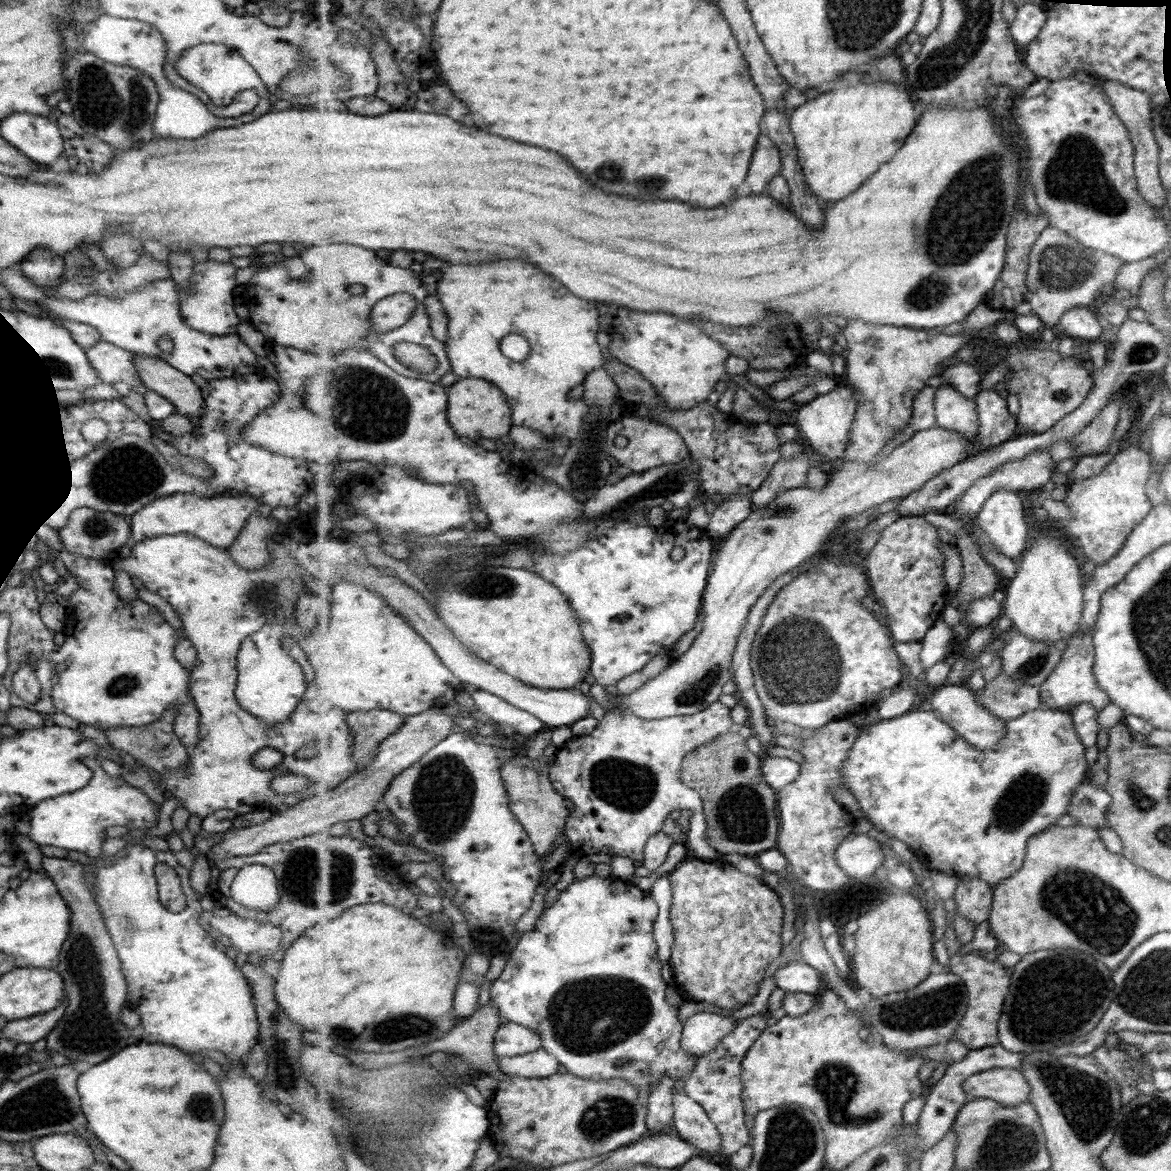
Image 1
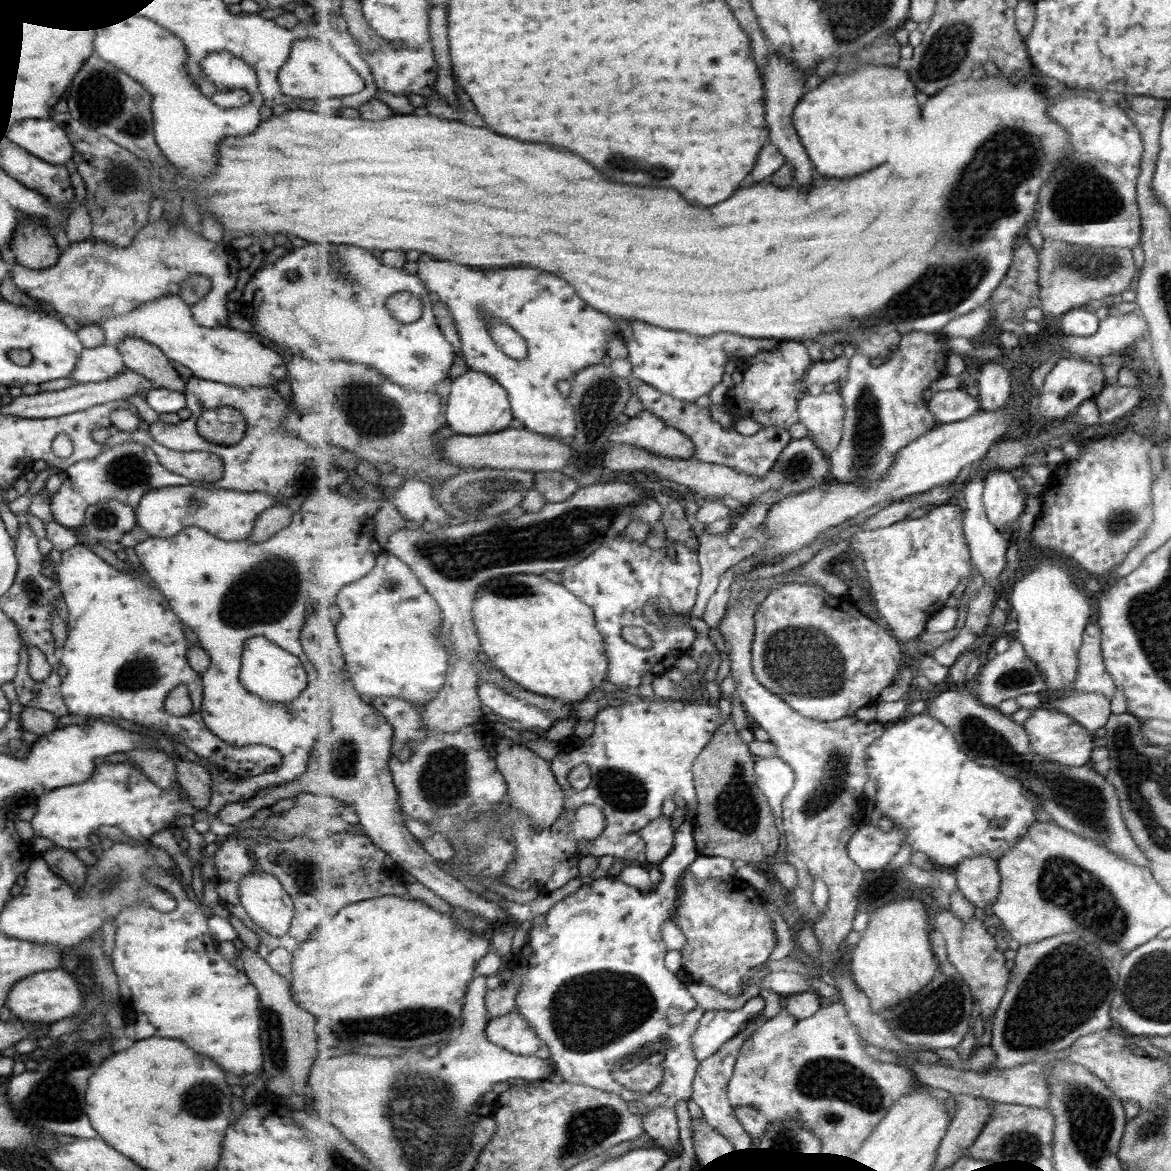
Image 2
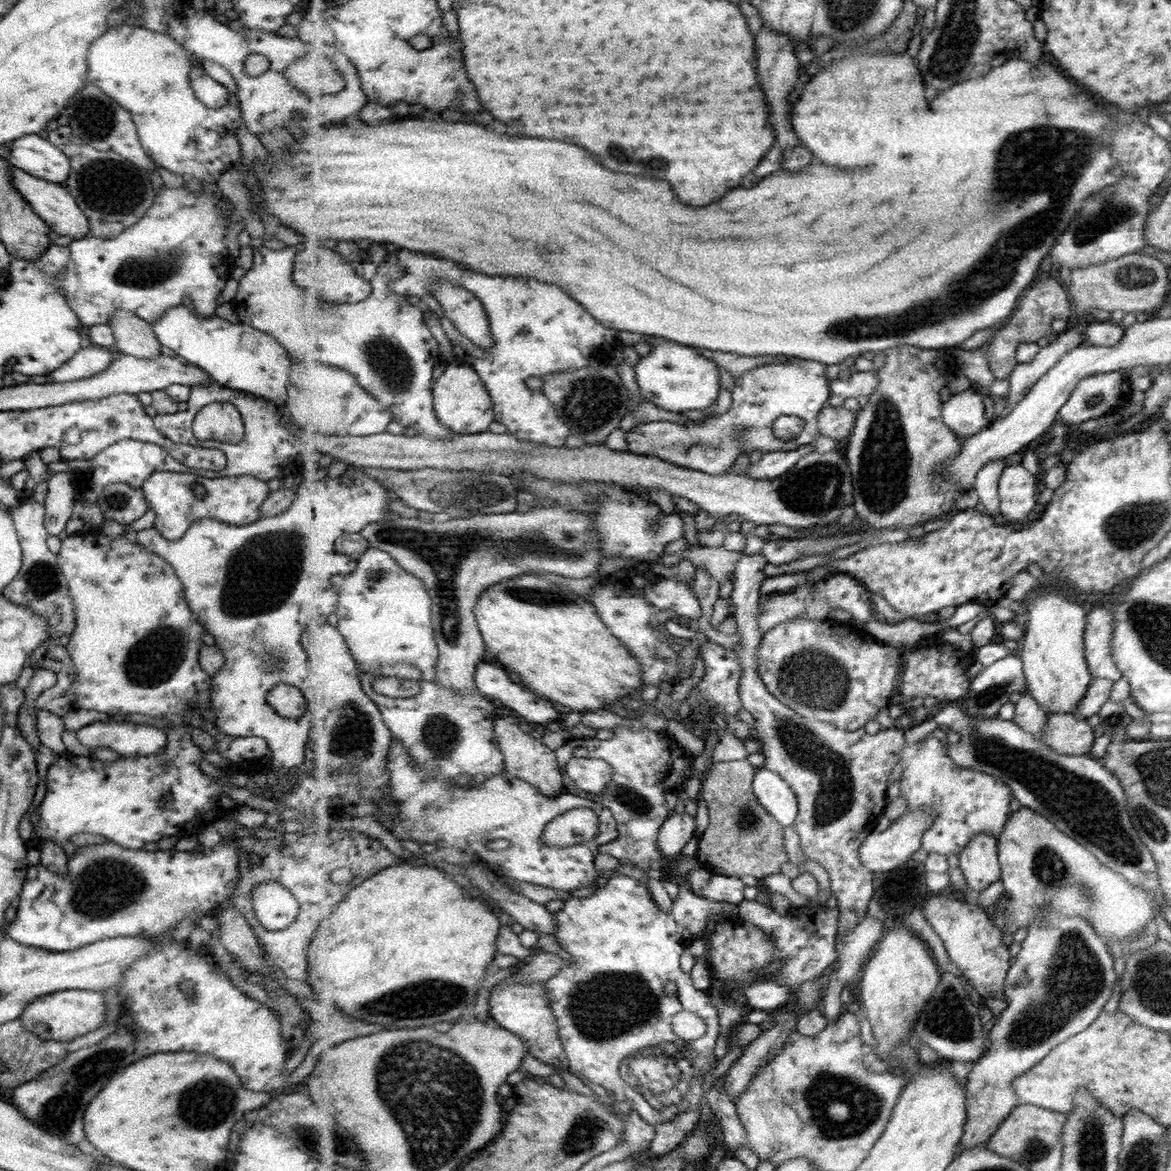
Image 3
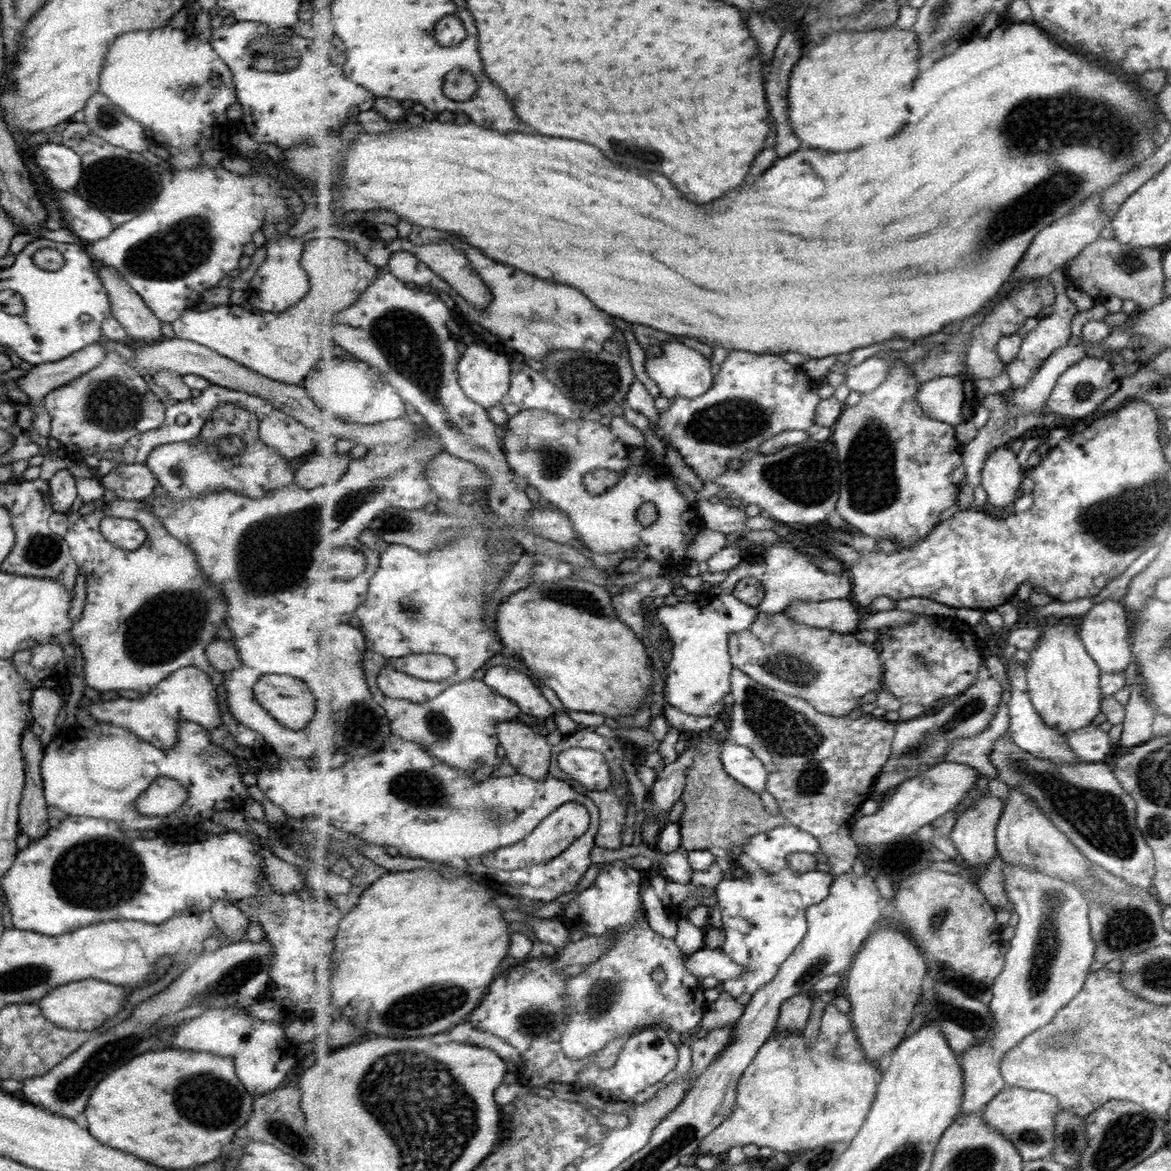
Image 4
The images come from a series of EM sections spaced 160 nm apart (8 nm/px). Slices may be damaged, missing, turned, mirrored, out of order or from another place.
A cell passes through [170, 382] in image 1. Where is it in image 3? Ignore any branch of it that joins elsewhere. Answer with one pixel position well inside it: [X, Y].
[135, 337]

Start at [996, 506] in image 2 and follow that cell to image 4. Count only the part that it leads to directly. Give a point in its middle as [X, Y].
[1003, 476]

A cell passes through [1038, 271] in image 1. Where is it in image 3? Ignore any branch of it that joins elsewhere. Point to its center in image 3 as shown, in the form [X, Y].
[1134, 283]

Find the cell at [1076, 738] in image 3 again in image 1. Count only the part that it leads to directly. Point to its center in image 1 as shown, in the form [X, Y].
[964, 812]

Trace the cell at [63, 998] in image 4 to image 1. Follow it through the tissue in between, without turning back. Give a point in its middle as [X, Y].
[21, 993]

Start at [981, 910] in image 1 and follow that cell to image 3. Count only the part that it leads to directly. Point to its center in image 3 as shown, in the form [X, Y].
[981, 860]

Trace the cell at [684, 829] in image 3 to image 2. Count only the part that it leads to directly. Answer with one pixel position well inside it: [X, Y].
[660, 836]

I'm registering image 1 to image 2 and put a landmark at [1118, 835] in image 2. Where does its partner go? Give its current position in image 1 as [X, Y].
[1118, 835]

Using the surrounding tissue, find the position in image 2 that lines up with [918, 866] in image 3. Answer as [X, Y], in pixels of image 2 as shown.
[917, 860]

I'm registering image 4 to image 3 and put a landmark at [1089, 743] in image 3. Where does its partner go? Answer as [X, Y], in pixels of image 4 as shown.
[1091, 748]

